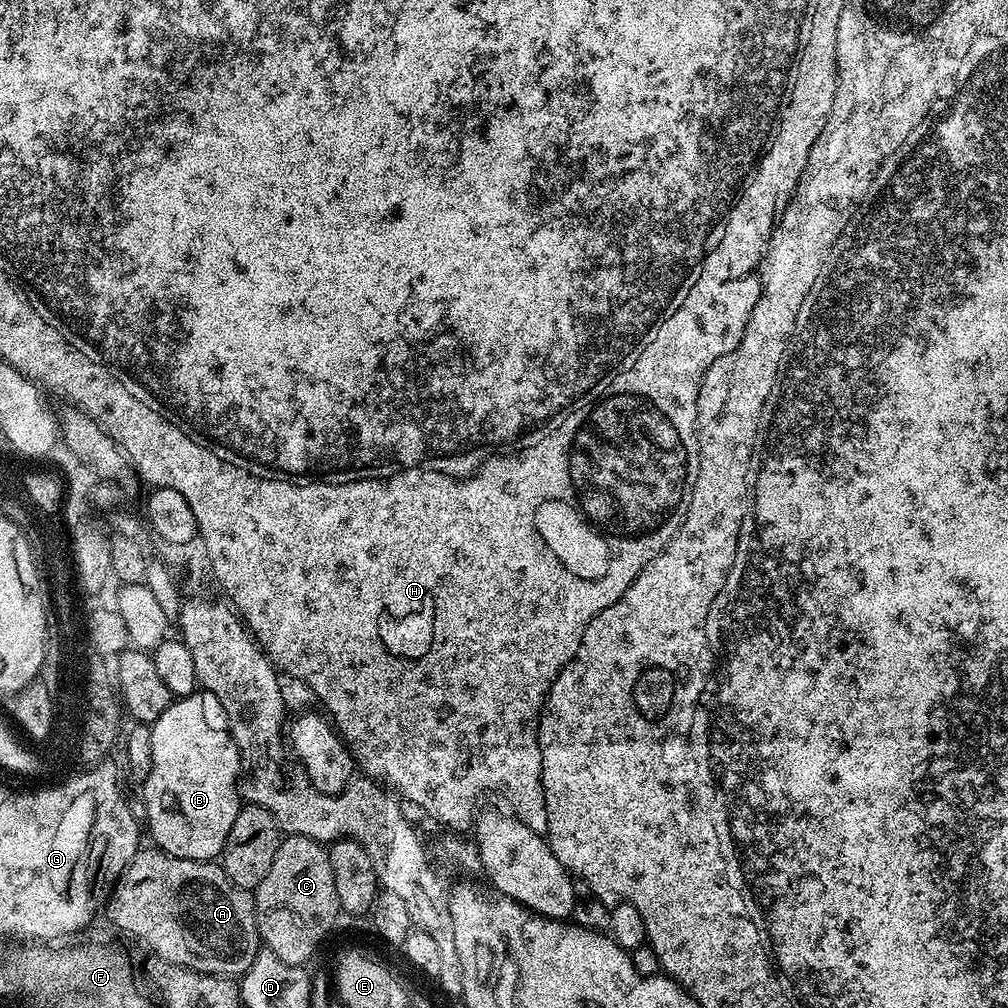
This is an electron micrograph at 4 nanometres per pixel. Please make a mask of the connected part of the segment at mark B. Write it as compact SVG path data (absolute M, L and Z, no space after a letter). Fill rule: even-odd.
M197 690L188 696L173 699L172 705L151 725L154 758L150 774L142 781L144 812L152 831L155 847L172 856L187 860L215 861L223 853L230 826L238 818L242 796L238 791L240 751L228 731L228 711L214 698L214 694Z

